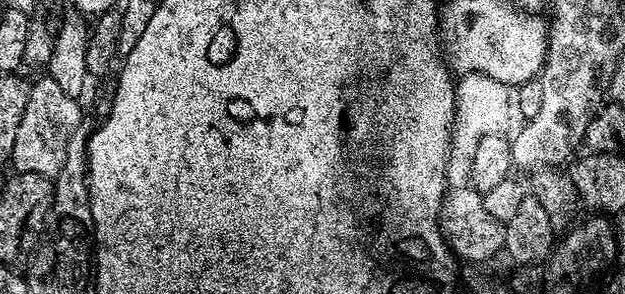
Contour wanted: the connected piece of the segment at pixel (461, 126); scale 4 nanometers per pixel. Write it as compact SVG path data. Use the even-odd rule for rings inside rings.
M467 73L456 80L457 108L453 118L453 143L449 147L449 165L446 184L464 187L471 177L471 161L475 161L475 148L483 137L504 132L509 123L510 88L483 73Z

